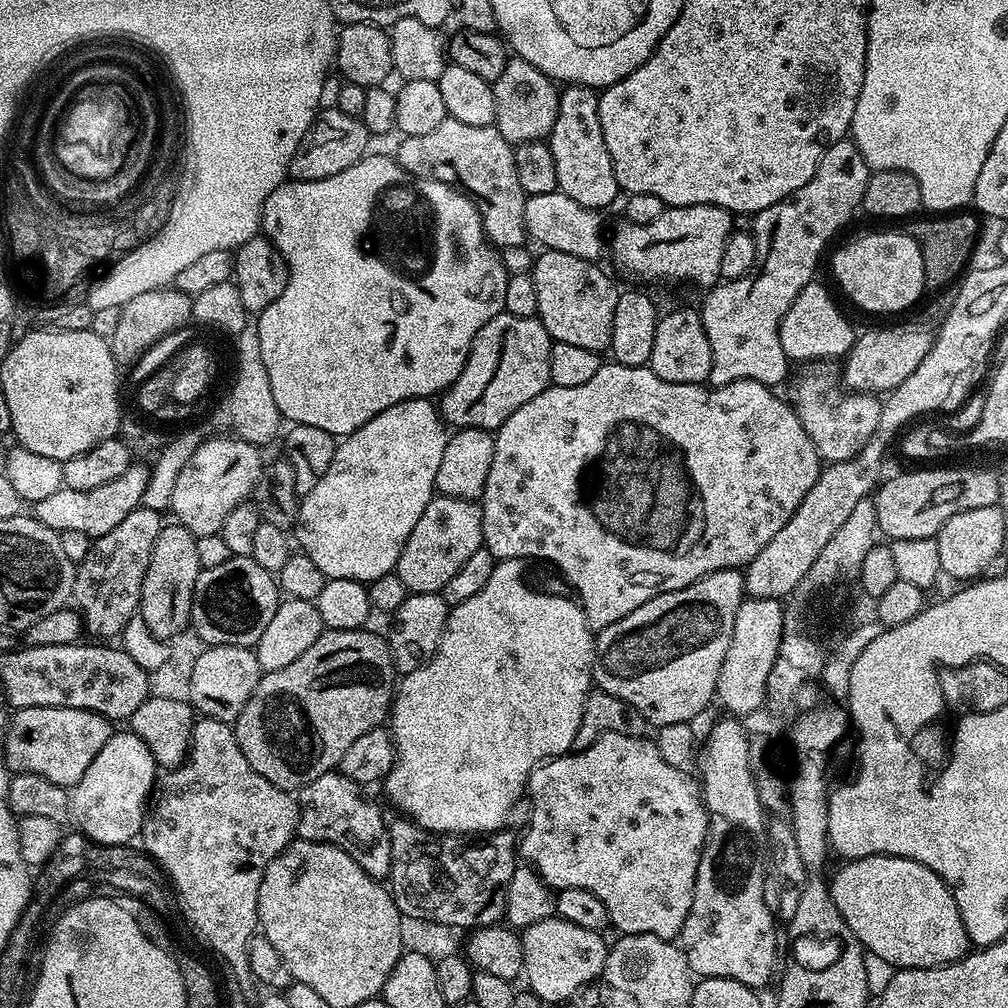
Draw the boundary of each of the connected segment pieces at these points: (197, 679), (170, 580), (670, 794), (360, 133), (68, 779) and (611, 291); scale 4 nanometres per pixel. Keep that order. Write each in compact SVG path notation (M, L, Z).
M213 644L196 656L188 672L187 699L201 717L232 724L242 714L261 678L258 658L252 648Z
M168 522L163 525L157 541L154 542L145 580L141 586L138 614L157 640L171 641L171 636L178 635L184 627L187 629L192 623L194 582L198 582L201 570L196 538L197 536L190 534L190 530L186 530L181 524Z
M608 732L600 736L594 743L573 750L563 756L554 756L539 764L528 776L526 800L532 803L532 813L528 816L528 829L524 837L518 840L518 852L524 856L529 865L535 867L536 873L543 878L545 884L553 890L562 888L581 888L590 890L598 898L602 898L602 906L606 906L611 927L617 928L617 933L623 935L656 935L660 939L675 941L686 922L686 914L690 914L690 906L694 898L694 882L700 855L708 838L708 810L704 807L704 798L699 783L688 777L683 768L670 766L658 754L655 743L644 736L627 736Z
M335 106L325 107L316 117L316 121L306 130L294 158L290 158L288 176L293 180L321 180L334 174L342 174L350 166L365 159L364 151L368 148L370 133L361 117L350 117Z
M38 706L37 708L18 708L11 713L8 729L2 737L2 754L8 763L9 773L29 772L42 774L42 778L50 778L58 786L71 789L86 774L86 766L98 758L98 750L106 746L106 742L114 735L113 721L102 714L94 714L90 710L74 710L73 708L55 708L54 706Z
M541 251L535 257L530 273L534 282L534 290L538 290L538 310L536 316L543 322L544 328L552 335L557 344L570 342L570 346L583 346L585 350L603 353L612 343L612 327L614 326L614 306L618 288L612 285L612 280L599 267L599 263L583 260L574 254Z

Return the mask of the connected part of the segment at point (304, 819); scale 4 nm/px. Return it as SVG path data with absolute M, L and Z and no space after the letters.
M333 770L314 778L305 788L299 789L298 807L300 817L296 823L296 836L310 842L322 842L346 850L366 874L383 881L392 870L390 834L386 816L367 796L358 782L346 778L339 770Z

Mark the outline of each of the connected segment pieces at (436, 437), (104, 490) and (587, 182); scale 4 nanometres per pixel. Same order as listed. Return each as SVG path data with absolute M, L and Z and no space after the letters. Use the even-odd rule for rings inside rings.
M421 398L418 400L403 400L397 404L392 404L386 410L379 412L374 418L370 418L370 422L366 422L349 436L343 437L337 443L336 453L325 472L316 479L315 484L307 489L309 492L305 496L303 493L300 500L300 509L296 515L296 523L294 525L296 540L300 543L299 551L303 555L308 556L310 562L314 562L314 566L318 566L318 570L322 570L324 577L329 580L371 582L382 578L382 574L393 571L398 558L402 554L402 546L406 546L406 538L410 538L410 530L414 530L414 525L417 524L418 518L422 518L422 510L426 510L426 506L432 501L436 486L436 475L438 474L438 462L442 462L442 450L446 450L446 442L449 435L449 429L442 419L437 405L431 399Z
M134 462L128 467L126 474L121 474L114 478L114 482L106 482L106 486L98 486L95 490L59 488L56 493L42 498L42 502L31 505L31 515L38 522L42 522L42 526L57 534L62 530L79 530L87 536L100 537L109 533L135 508L141 507L144 483L148 480L149 471L147 463L144 465Z
M580 84L565 87L560 92L560 113L546 142L554 154L554 174L558 174L556 186L559 192L566 194L566 198L574 198L578 206L605 210L615 202L616 195L621 195L622 189L614 178L614 166L610 162L610 150L606 150L606 138L602 138L599 105L600 101L593 89Z

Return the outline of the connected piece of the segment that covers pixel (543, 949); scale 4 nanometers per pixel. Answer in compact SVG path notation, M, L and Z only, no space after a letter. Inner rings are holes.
M555 914L542 922L534 922L534 926L520 932L524 955L522 976L528 979L527 987L542 998L545 1005L567 1005L577 992L600 980L610 949L609 941L604 938L599 932L576 926Z

